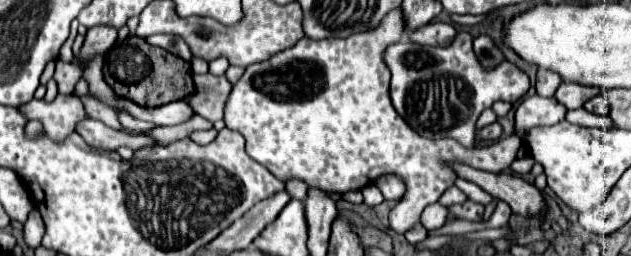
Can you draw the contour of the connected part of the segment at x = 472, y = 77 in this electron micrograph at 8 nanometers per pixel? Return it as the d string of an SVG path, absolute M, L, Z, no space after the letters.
M458 32L450 46L420 46L410 40L400 40L384 50L384 64L392 72L390 98L396 112L424 138L450 136L462 146L474 146L476 120L484 108L504 100L514 104L528 88L528 76L510 62L500 64L492 72L484 72L472 52L472 36Z

